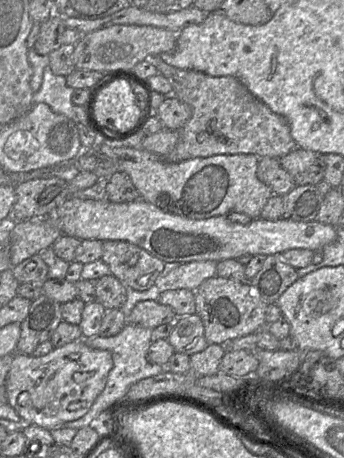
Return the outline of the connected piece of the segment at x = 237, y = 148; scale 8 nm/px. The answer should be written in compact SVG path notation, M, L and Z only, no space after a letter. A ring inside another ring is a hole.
M152 56L144 61L153 64L172 85L174 96L192 109L190 119L178 130L179 139L174 149L160 156L166 161L177 163L220 154L280 158L297 147L287 121L272 112L235 77L214 77L199 71L176 68L165 63L160 56Z

